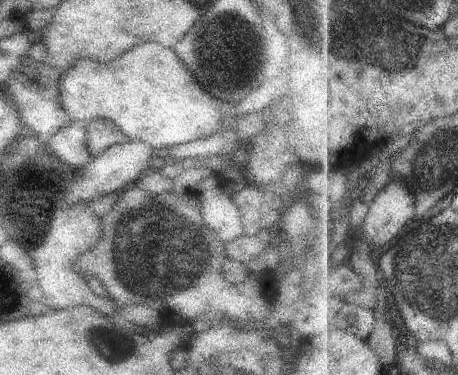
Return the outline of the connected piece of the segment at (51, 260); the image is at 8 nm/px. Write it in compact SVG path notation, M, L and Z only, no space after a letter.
M77 202L73 205L56 206L56 214L52 214L52 226L48 226L48 238L40 242L40 250L32 250L32 262L37 272L39 282L36 295L39 296L51 309L65 309L74 305L90 305L102 314L109 317L117 312L119 306L112 302L110 297L96 295L88 284L86 277L81 274L76 264L83 254L90 254L90 251L100 242L103 235L102 219L92 210L87 202Z

